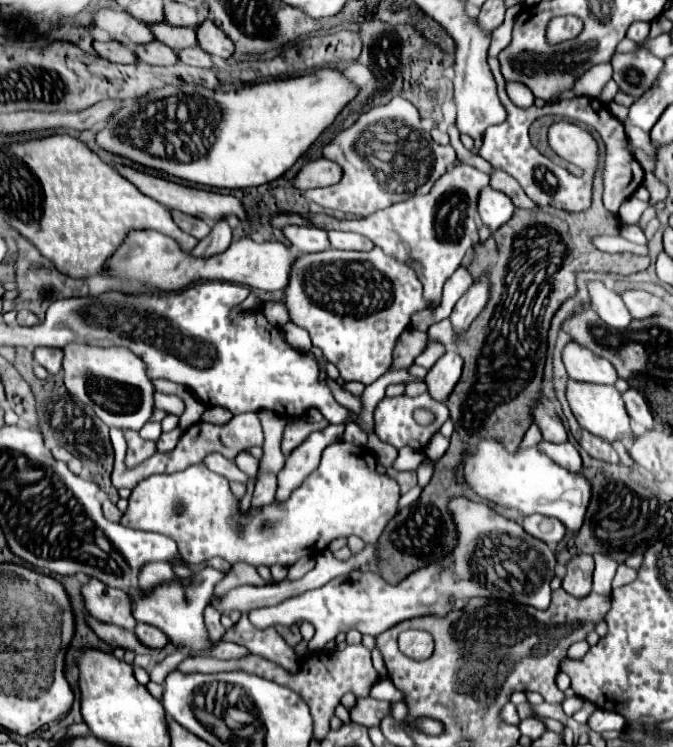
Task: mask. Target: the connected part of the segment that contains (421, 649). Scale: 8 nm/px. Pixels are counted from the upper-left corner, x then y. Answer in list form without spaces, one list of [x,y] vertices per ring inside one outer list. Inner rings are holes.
[[[421,630],[401,632],[399,650],[413,660],[427,660],[433,654],[433,638]]]

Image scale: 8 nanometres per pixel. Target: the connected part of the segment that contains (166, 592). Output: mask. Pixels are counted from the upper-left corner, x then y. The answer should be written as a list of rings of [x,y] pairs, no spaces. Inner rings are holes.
[[[205,566],[203,570],[199,570],[197,574],[193,574],[185,584],[183,584],[183,582],[161,584],[159,588],[153,588],[153,590],[149,590],[149,592],[143,592],[141,588],[135,588],[135,590],[129,592],[129,594],[133,594],[133,596],[131,596],[131,600],[133,600],[133,618],[135,618],[137,622],[153,624],[153,626],[159,628],[161,632],[165,632],[165,636],[167,636],[173,644],[181,646],[187,654],[193,654],[193,652],[197,652],[197,650],[201,650],[201,648],[205,648],[205,646],[209,644],[207,632],[205,632],[205,624],[203,624],[203,610],[205,610],[205,606],[209,604],[209,600],[211,600],[211,596],[213,596],[213,588],[215,588],[215,584],[217,584],[221,578],[223,578],[223,574],[221,574],[219,570],[211,568],[211,566]],[[177,584],[183,584],[185,600],[177,600]]]

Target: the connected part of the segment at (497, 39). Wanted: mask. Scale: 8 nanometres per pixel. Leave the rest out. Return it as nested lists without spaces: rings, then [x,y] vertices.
[[[511,6],[507,8],[503,24],[497,28],[497,32],[491,32],[491,46],[489,46],[489,56],[497,56],[505,46],[511,42],[511,30],[515,24],[515,18],[519,16],[521,6]]]

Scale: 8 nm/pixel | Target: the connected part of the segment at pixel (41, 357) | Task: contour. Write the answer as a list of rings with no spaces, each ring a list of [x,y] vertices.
[[[35,348],[33,358],[49,372],[57,374],[61,370],[61,360],[63,360],[63,350],[61,348]]]

